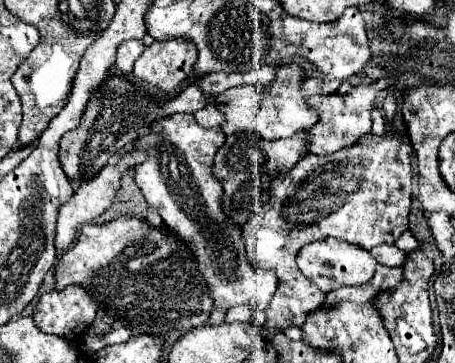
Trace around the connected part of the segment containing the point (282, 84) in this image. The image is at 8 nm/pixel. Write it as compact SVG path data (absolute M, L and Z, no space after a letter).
M290 63L282 65L278 77L272 81L272 89L266 91L264 85L242 85L228 89L216 97L216 107L226 115L226 123L222 125L224 135L232 133L256 133L264 141L278 141L292 137L294 133L308 129L318 121L318 113L304 103L304 95L300 93L300 81L304 79L304 71L300 65Z

